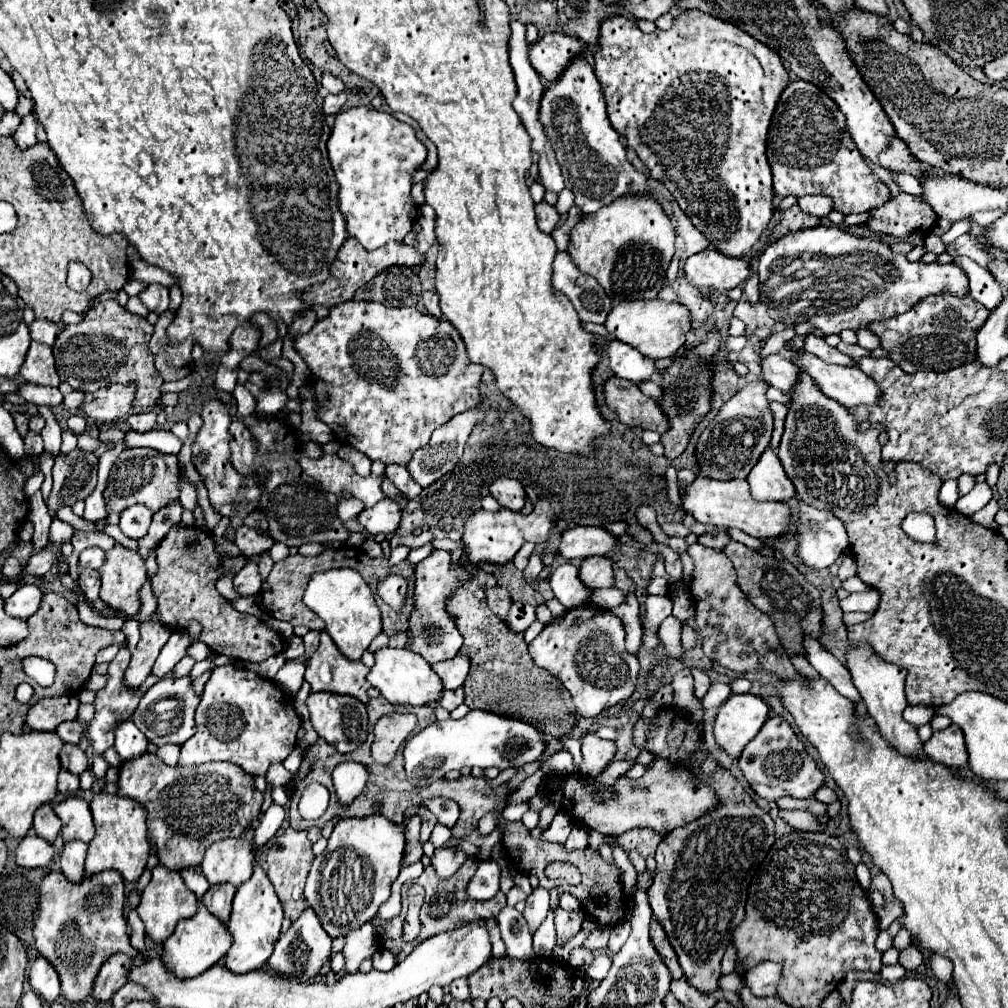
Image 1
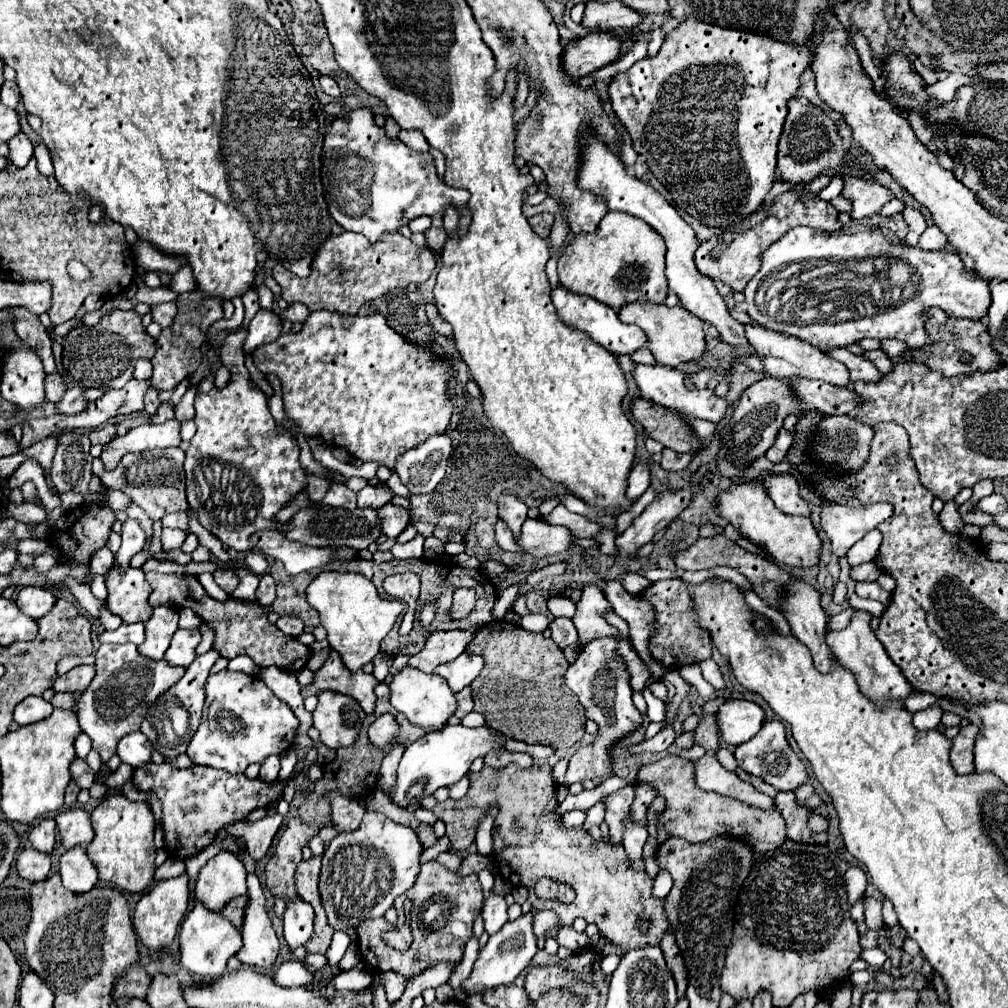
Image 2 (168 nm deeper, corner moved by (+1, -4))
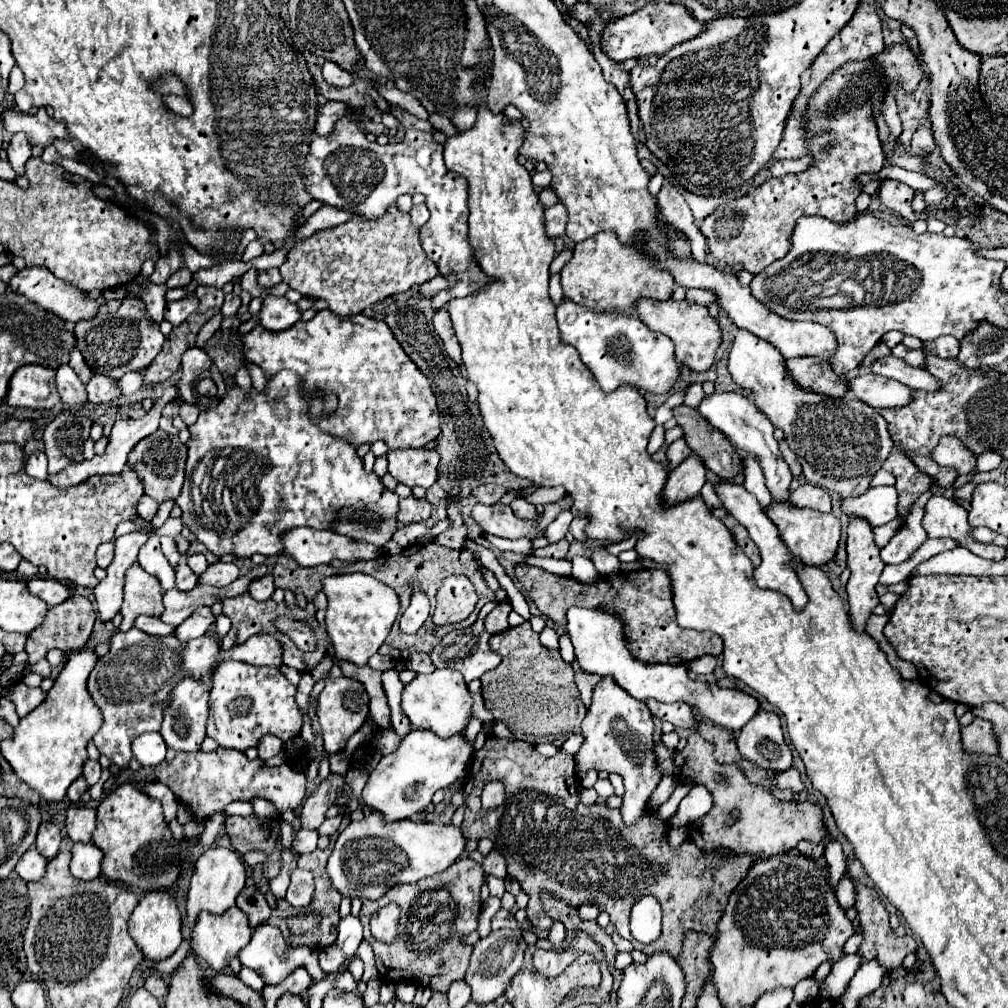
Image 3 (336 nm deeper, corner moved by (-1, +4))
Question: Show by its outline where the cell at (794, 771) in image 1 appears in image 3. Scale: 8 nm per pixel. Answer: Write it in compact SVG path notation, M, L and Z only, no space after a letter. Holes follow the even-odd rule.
M759 710L739 732L737 736L739 752L757 762L765 770L783 772L791 768L793 756L785 744L781 720L775 712Z

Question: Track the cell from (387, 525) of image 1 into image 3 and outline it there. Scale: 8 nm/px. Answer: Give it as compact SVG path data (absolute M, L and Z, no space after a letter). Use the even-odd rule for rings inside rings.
M401 498L399 502L399 514L397 520L401 524L411 524L411 522L425 522L431 516L431 504L427 500L419 500L419 498Z

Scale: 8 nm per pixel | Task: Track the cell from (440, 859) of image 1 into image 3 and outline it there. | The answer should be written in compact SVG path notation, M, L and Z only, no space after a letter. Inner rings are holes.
M491 850L485 860L483 860L483 866L485 866L485 874L491 874L491 876L497 876L497 878L507 878L507 870L505 870L505 858L497 852L497 850Z

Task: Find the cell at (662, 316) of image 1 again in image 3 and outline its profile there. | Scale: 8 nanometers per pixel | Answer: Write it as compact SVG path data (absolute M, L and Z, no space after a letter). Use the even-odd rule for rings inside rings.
M647 298L639 300L635 306L637 306L637 316L647 324L647 328L651 328L653 332L661 332L673 340L675 356L679 364L689 366L695 372L705 372L711 368L715 360L715 352L723 342L723 330L719 328L719 322L713 316L709 316L707 306L687 300L661 302L661 300L647 300Z

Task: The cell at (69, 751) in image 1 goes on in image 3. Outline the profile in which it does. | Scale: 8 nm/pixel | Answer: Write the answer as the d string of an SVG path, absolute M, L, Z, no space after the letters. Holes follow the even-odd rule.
M87 760L87 764L83 766L83 776L87 780L87 785L93 786L97 784L97 780L101 776L101 766L97 760Z

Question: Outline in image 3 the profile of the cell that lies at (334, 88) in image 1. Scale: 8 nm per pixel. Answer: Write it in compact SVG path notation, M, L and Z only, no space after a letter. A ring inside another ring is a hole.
M325 62L325 66L323 66L323 76L325 76L325 80L329 82L329 84L333 84L333 86L339 86L339 88L345 88L345 86L351 86L353 82L355 82L355 76L353 74L349 74L347 70L343 70L343 68L339 68L339 64L335 64L335 62Z

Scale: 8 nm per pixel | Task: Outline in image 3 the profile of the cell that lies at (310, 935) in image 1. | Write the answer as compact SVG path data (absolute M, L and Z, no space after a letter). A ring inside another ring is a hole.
M295 868L291 874L291 884L287 890L287 902L295 906L295 910L307 910L313 896L313 874L309 870Z

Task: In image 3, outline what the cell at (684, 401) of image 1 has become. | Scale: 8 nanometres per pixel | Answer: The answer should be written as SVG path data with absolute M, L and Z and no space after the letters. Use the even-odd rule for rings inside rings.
M681 438L681 440L677 440L677 442L673 442L673 444L669 446L669 450L667 450L667 460L669 460L671 468L677 468L689 454L691 454L691 448L689 448L687 442Z

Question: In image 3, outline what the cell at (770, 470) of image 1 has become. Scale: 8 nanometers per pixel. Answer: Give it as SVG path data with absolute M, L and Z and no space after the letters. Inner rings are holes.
M803 484L791 494L791 502L799 508L811 508L819 512L831 512L831 498L827 490L813 486L813 484Z

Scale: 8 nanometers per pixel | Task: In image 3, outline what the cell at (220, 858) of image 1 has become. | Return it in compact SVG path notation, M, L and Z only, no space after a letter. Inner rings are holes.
M209 848L207 852L203 852L195 864L195 872L191 876L191 886L189 886L189 898L187 898L187 916L185 916L185 926L183 926L183 940L187 940L189 944L189 936L191 930L197 922L199 912L207 910L211 914L223 914L225 910L229 910L231 906L235 906L235 898L237 894L243 890L245 886L245 864L241 862L241 858L229 850L229 848Z

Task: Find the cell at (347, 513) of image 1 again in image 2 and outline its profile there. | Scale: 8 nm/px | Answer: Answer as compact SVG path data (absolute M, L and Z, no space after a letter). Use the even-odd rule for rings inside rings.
M367 486L357 494L357 508L379 508L381 504L391 502L391 494L387 494L385 490Z

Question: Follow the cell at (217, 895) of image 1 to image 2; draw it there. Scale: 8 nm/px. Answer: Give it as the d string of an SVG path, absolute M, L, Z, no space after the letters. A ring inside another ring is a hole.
M237 896L237 898L229 900L229 902L221 908L221 914L223 914L235 928L241 928L243 908L245 908L245 896Z

